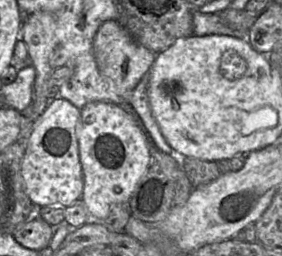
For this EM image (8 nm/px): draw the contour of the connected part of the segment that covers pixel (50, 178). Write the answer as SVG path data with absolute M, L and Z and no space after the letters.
M56 98L49 102L30 133L21 163L21 175L26 194L37 208L67 208L81 199L84 179L76 135L80 114L81 109L68 100Z

